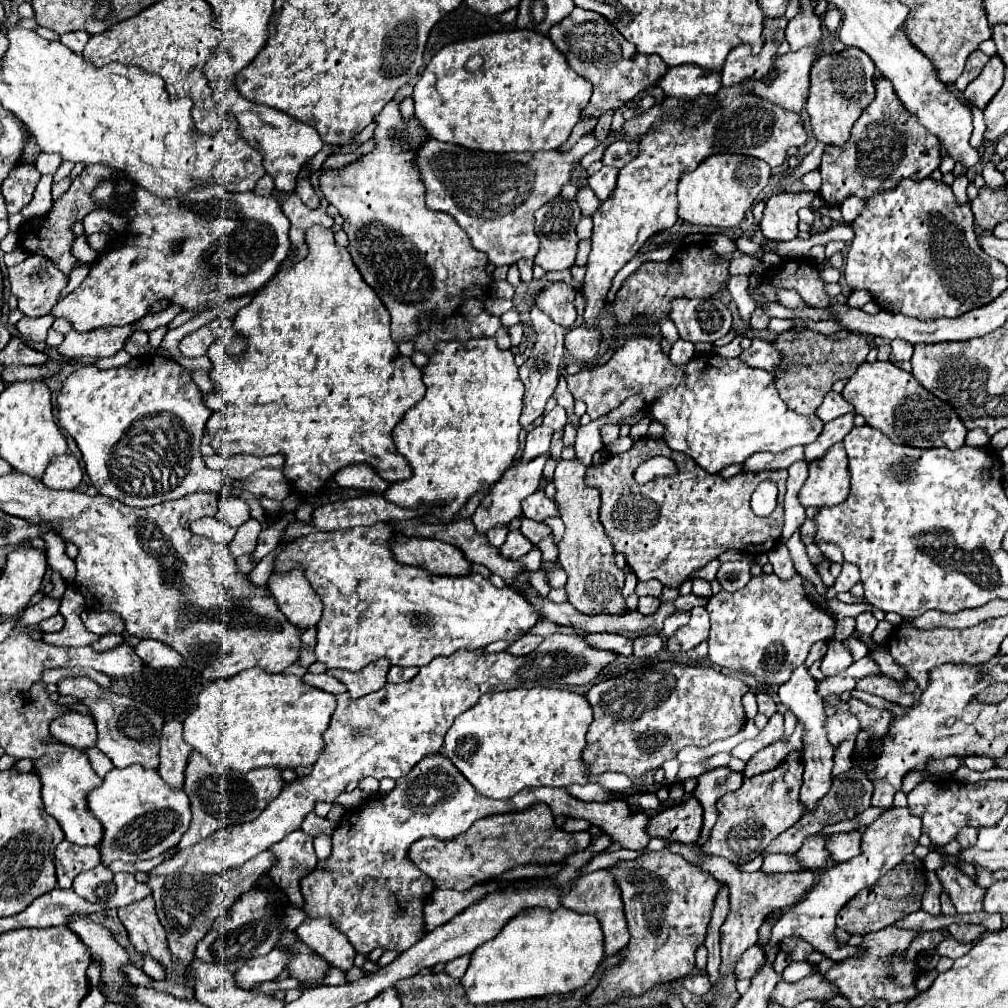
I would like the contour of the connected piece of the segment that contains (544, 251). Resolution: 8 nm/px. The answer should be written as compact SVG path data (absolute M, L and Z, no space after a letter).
M561 195L555 197L553 201L545 203L537 213L535 213L535 227L537 227L537 235L541 239L541 247L539 253L535 255L535 263L541 265L545 271L563 271L569 269L575 261L575 253L577 253L577 235L575 235L575 227L581 221L581 209L575 201L563 199Z

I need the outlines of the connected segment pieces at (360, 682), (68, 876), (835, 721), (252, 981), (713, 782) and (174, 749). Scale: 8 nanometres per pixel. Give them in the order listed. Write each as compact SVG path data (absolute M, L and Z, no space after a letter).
M379 659L379 661L369 663L367 667L363 667L357 673L341 671L341 669L327 669L327 673L331 673L335 679L339 679L347 687L347 693L353 699L357 699L357 697L363 697L367 693L379 691L387 683L385 677L387 677L389 667L391 665L387 659Z
M61 841L55 849L55 865L57 865L57 881L59 887L69 889L75 875L85 869L93 869L99 863L95 847L81 847L69 841Z
M847 711L829 717L827 727L829 727L829 743L833 745L833 749L839 749L839 745L845 741L847 735L859 733L857 719L853 715L849 715Z
M273 949L269 955L257 957L245 963L243 969L235 973L235 983L237 987L251 991L265 981L275 981L279 973L285 969L287 961L289 961L289 955L285 955L281 949Z
M719 767L713 771L707 771L697 777L697 789L695 799L701 803L705 811L705 827L701 833L699 843L705 843L705 835L709 835L709 827L713 827L713 821L717 819L717 801L731 791L737 791L743 783L743 773L731 771L729 767Z
M167 721L165 731L161 733L161 767L159 767L159 775L173 789L183 791L185 769L187 769L191 751L193 751L193 747L189 747L189 743L183 741L183 723L181 721Z

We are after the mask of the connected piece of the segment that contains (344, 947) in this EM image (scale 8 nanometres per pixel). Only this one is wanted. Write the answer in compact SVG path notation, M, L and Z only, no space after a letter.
M307 919L297 927L297 935L313 951L317 951L329 965L349 971L353 967L355 949L341 931L333 929L325 919Z

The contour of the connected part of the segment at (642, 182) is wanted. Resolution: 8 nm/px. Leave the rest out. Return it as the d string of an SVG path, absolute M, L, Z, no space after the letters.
M721 87L717 93L721 109L713 113L701 127L685 127L679 121L665 119L649 139L641 139L639 155L619 171L617 191L605 203L601 203L597 215L593 215L593 249L587 261L585 285L581 289L585 297L583 325L587 329L599 327L599 315L605 305L611 281L615 273L641 249L641 245L657 231L669 229L677 221L677 181L681 173L693 171L705 157L715 153L741 153L763 159L771 167L783 165L789 147L801 147L807 139L805 127L799 115L781 111L777 105L757 99L735 87Z

